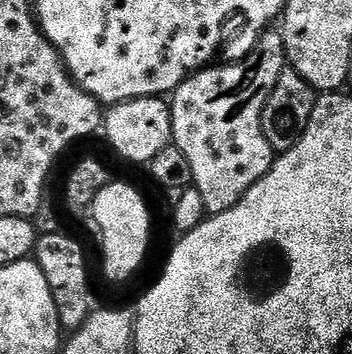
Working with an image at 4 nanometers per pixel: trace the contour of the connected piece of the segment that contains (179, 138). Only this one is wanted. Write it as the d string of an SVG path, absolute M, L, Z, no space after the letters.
M269 30L256 41L255 48L247 53L237 64L213 63L187 78L171 93L172 105L172 144L190 162L192 184L202 194L205 213L217 216L230 206L234 206L272 168L274 153L270 142L262 134L262 110L278 74L288 64L288 55L284 49L284 38L279 31Z

